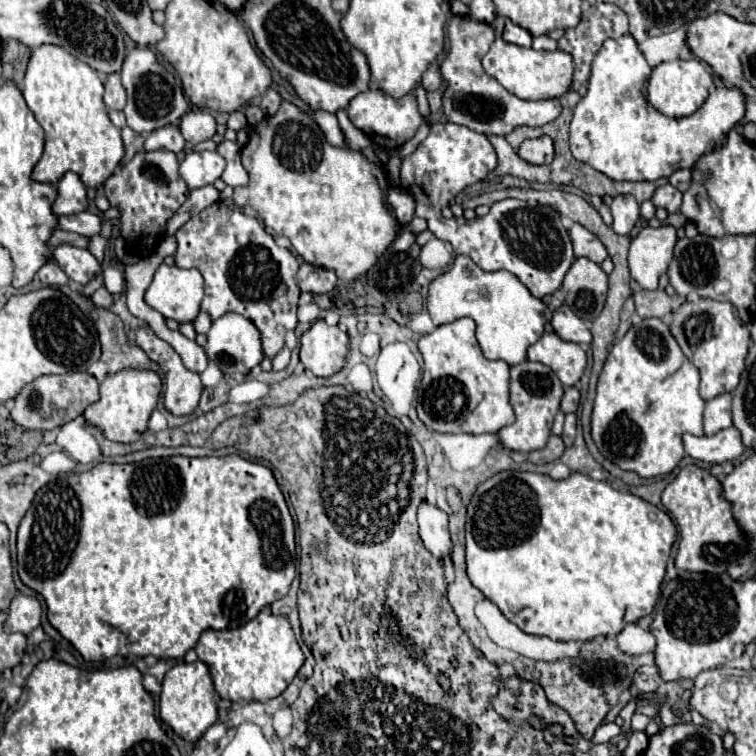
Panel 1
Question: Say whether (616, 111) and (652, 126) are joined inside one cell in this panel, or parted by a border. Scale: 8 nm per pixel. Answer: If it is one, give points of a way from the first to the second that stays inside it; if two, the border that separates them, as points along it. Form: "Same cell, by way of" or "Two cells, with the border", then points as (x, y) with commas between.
Same cell, by way of (639, 123)

